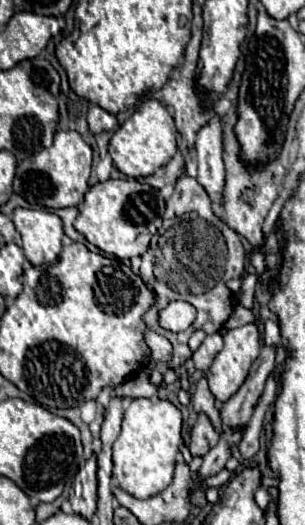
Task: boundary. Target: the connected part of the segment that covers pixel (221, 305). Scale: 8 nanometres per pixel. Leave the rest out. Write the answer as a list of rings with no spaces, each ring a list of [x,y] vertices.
[[[183,173],[179,177],[179,181],[175,183],[175,193],[167,201],[167,211],[165,211],[163,221],[167,227],[169,245],[173,243],[173,251],[175,251],[173,259],[171,259],[171,267],[167,267],[167,269],[169,269],[171,281],[177,285],[173,285],[169,289],[165,283],[159,283],[157,279],[153,281],[153,285],[149,289],[157,297],[155,297],[155,303],[151,305],[151,309],[143,315],[143,321],[149,329],[153,329],[155,333],[159,333],[171,341],[173,355],[167,361],[167,369],[179,369],[187,359],[191,359],[191,349],[187,345],[187,339],[191,333],[161,333],[157,313],[169,301],[183,299],[183,301],[189,301],[191,305],[195,305],[195,309],[197,309],[197,321],[195,321],[193,329],[195,327],[203,329],[207,335],[219,331],[235,307],[235,297],[225,287],[225,283],[229,279],[237,279],[243,275],[247,255],[245,255],[239,235],[213,213],[213,205],[211,205],[211,199],[205,195],[205,189],[197,183],[195,177],[191,177],[187,173]]]

